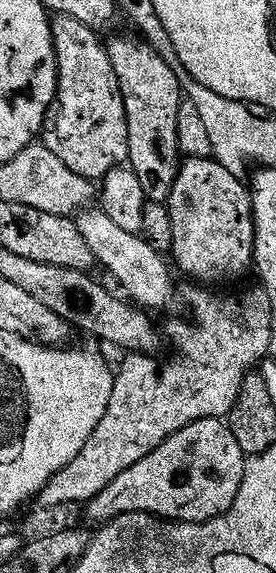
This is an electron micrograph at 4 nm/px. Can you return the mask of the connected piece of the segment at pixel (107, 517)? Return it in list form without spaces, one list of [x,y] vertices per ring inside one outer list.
[[[198,420],[161,442],[137,466],[113,478],[97,498],[87,501],[85,511],[95,526],[138,512],[181,524],[203,524],[224,516],[233,506],[241,490],[244,463],[241,446],[223,420]]]

